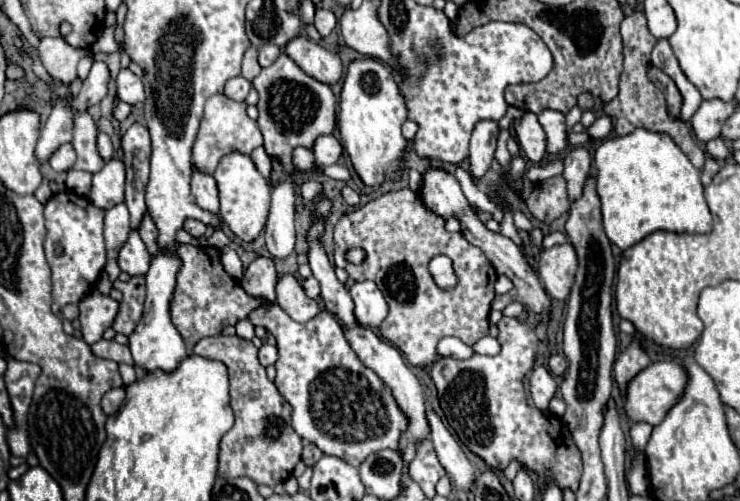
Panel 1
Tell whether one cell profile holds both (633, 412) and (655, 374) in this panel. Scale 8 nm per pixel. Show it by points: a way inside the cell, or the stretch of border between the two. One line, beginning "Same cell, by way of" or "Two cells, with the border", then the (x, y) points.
Same cell, by way of (640, 393)

